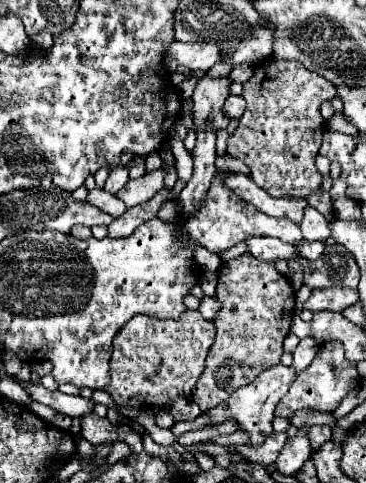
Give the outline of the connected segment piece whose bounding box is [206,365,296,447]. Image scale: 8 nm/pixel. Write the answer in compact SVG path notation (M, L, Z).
M274 365L272 369L266 369L266 373L260 373L250 385L238 389L232 393L232 397L228 399L228 403L216 405L214 409L206 411L206 417L210 419L208 427L218 427L224 421L234 421L238 431L244 431L250 435L250 447L258 447L264 443L266 435L272 433L272 417L274 417L274 407L278 405L278 401L288 393L292 381L294 381L296 373L292 371L292 367L284 367L284 365Z

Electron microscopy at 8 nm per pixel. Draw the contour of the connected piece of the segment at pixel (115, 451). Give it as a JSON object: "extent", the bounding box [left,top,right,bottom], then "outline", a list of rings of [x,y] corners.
{"extent":[106,441,130,465],"outline":[[[116,441],[114,447],[112,447],[110,457],[106,459],[106,463],[112,465],[112,463],[116,463],[116,461],[120,461],[120,459],[126,459],[126,457],[130,457],[130,445],[126,445],[124,441]]]}

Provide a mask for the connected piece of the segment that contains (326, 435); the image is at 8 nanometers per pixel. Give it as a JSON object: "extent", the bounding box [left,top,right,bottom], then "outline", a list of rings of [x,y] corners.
{"extent":[308,425,332,451],"outline":[[[314,425],[310,428],[308,436],[313,451],[319,449],[326,441],[332,439],[332,431],[329,426]]]}

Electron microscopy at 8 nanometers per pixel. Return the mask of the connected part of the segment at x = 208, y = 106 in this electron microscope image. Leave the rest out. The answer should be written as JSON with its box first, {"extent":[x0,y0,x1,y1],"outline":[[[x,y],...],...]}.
{"extent":[192,77,230,131],"outline":[[[218,77],[218,79],[202,79],[192,95],[194,101],[194,131],[204,129],[206,123],[214,129],[226,129],[228,127],[228,117],[222,113],[222,103],[228,97],[228,85],[230,79]]]}

